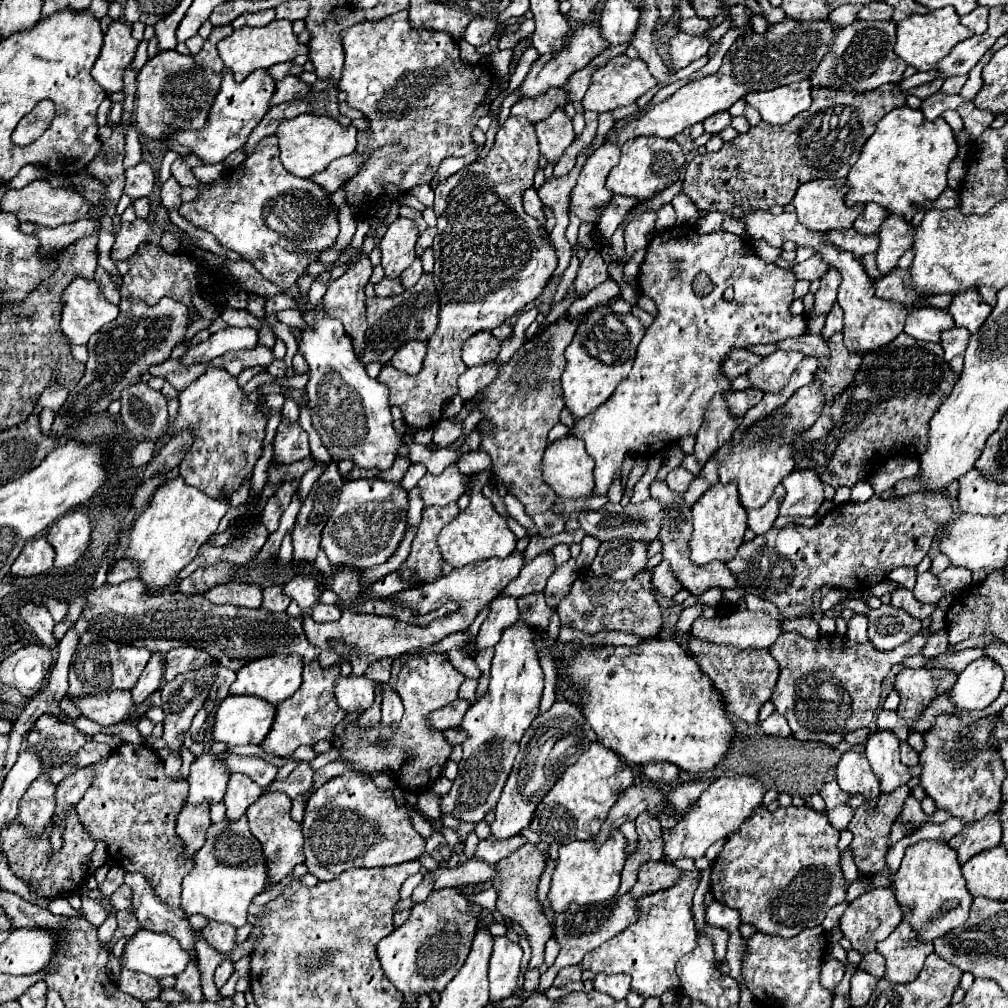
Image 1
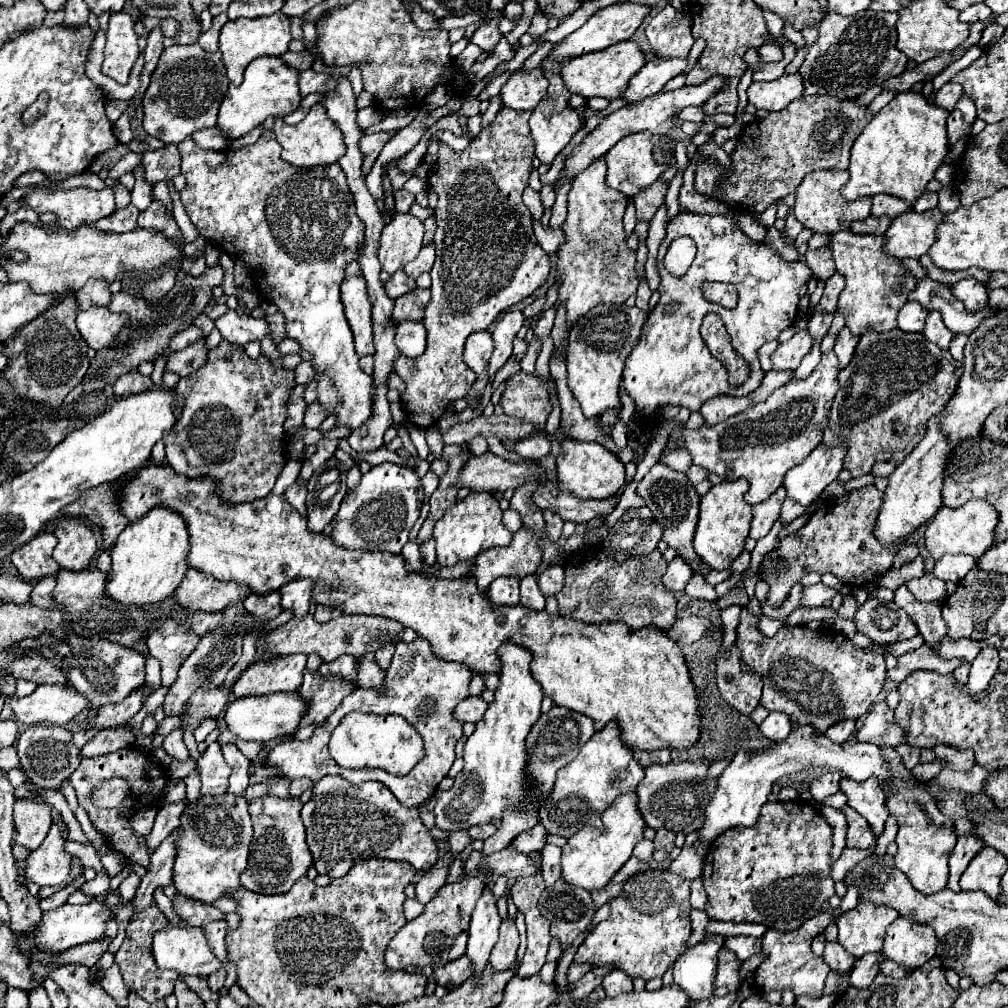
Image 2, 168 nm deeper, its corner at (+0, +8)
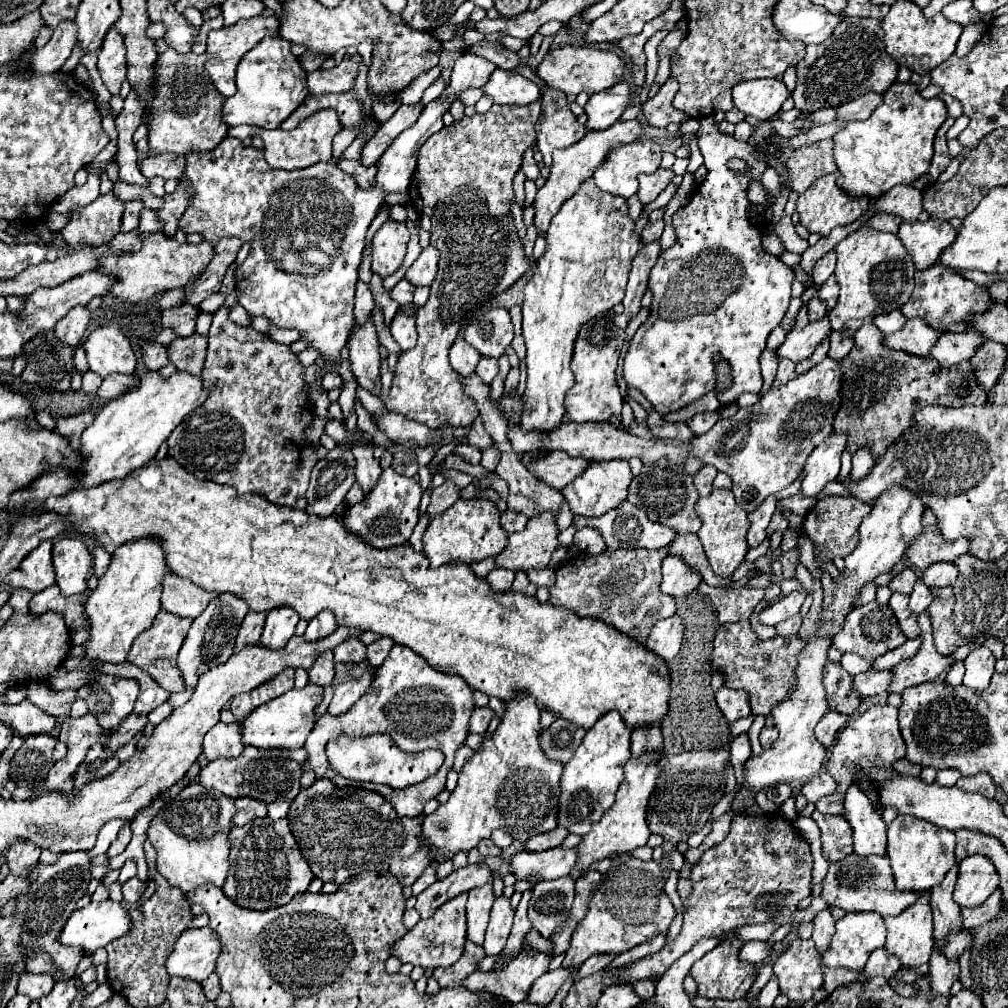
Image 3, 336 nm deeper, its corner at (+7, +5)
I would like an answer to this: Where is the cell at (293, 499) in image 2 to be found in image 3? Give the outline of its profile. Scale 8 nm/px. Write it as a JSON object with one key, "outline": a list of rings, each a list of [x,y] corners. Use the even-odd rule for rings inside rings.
{"outline":[[[225,307],[215,311],[209,331],[203,379],[205,383],[213,381],[211,395],[181,423],[181,427],[171,433],[167,439],[169,455],[173,455],[173,459],[197,479],[231,485],[239,495],[259,493],[275,505],[305,509],[305,491],[309,487],[311,469],[319,461],[317,449],[321,447],[319,441],[311,443],[305,435],[305,429],[313,421],[313,407],[303,393],[305,367],[299,363],[297,353],[293,353],[289,345],[267,339],[253,327],[239,327],[231,323],[227,315],[229,311]]]}

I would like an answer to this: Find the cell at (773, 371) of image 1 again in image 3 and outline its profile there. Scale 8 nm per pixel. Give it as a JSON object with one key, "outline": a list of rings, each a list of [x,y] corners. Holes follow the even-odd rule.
{"outline":[[[827,317],[821,319],[821,321],[817,321],[817,323],[809,323],[803,329],[795,327],[793,331],[787,333],[787,339],[777,349],[777,355],[785,357],[785,359],[789,359],[793,363],[799,363],[799,361],[811,357],[813,351],[815,351],[815,347],[823,339],[827,339],[829,333],[831,333],[831,325],[829,325]]]}

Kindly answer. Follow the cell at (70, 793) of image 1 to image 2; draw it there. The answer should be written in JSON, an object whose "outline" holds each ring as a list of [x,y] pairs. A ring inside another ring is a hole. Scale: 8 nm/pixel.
{"outline":[[[52,822],[46,840],[26,860],[26,878],[38,886],[60,886],[68,880],[72,856],[64,850],[66,838],[58,822]]]}

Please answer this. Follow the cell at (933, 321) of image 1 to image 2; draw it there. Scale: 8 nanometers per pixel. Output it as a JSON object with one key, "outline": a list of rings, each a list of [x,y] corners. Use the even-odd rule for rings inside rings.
{"outline":[[[906,302],[898,314],[898,328],[904,332],[922,332],[928,310],[924,310],[918,302]]]}

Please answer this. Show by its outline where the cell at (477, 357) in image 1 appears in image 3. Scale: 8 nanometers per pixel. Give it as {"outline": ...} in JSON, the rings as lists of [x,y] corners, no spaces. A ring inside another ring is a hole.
{"outline":[[[457,339],[451,349],[449,349],[449,359],[451,359],[451,365],[453,369],[459,373],[459,375],[471,375],[481,359],[479,351],[473,349],[469,343],[465,343],[463,339]]]}

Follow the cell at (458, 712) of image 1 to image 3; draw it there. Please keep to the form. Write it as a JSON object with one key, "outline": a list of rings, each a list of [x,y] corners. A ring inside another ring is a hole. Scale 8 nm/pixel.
{"outline":[[[477,707],[471,715],[471,723],[469,723],[469,731],[471,733],[479,733],[479,735],[485,735],[489,723],[493,719],[493,711],[489,707]]]}

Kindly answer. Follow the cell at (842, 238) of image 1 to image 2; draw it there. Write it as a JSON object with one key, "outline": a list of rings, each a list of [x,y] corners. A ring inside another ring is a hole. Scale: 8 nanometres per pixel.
{"outline":[[[868,216],[866,220],[856,220],[856,222],[852,222],[852,224],[850,224],[850,232],[854,232],[854,234],[882,236],[882,234],[888,230],[890,222],[892,222],[892,218],[888,218],[888,216],[880,216],[880,218]]]}

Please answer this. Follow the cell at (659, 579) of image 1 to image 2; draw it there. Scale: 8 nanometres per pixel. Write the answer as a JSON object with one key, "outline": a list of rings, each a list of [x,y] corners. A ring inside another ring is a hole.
{"outline":[[[676,556],[672,562],[668,562],[668,570],[662,578],[662,584],[672,592],[682,592],[686,582],[692,578],[692,574],[694,572],[690,570],[690,566],[680,556]]]}

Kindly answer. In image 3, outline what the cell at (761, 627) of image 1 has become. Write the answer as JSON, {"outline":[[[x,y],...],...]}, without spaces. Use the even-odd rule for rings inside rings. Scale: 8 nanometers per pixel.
{"outline":[[[673,615],[653,625],[653,631],[649,633],[645,647],[655,655],[659,655],[663,661],[671,661],[681,649],[681,639],[683,639],[683,625],[681,619]]]}

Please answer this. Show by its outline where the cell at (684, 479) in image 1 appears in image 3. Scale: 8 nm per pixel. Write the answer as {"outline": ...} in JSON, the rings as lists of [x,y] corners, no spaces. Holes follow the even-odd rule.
{"outline":[[[705,465],[697,475],[695,475],[695,487],[699,491],[699,495],[709,495],[713,491],[713,479],[717,475],[717,469],[715,467],[709,467]]]}

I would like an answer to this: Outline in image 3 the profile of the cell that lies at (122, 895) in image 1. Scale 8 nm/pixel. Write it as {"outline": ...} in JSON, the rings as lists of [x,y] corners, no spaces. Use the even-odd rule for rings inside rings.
{"outline":[[[133,877],[127,883],[123,883],[123,899],[125,899],[125,903],[135,905],[145,895],[145,889],[147,889],[147,883],[139,881],[139,877]]]}

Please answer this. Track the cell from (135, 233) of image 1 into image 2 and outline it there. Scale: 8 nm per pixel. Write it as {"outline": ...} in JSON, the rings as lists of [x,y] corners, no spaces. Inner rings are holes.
{"outline":[[[154,200],[150,204],[150,208],[146,208],[144,212],[140,212],[138,216],[138,226],[140,228],[148,228],[148,230],[156,230],[156,232],[166,232],[168,238],[174,238],[174,240],[182,240],[182,234],[174,222],[172,216],[166,216],[166,210],[164,206]]]}

